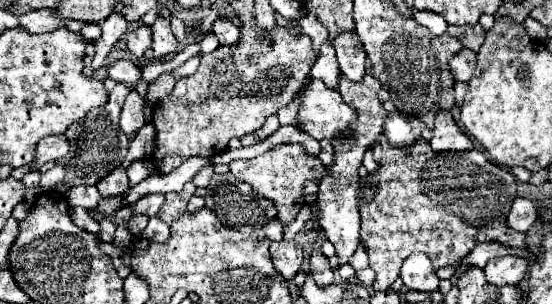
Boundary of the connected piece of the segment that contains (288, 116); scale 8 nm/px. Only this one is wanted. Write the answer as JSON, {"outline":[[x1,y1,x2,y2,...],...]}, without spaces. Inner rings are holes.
{"outline":[[298,94,294,96,294,100,290,102,290,106,286,106,286,108,282,108,280,112,278,112,278,118,280,118,280,124,292,124,292,126,296,126,296,112,298,112,298,104,300,104,300,98,298,98]]}

